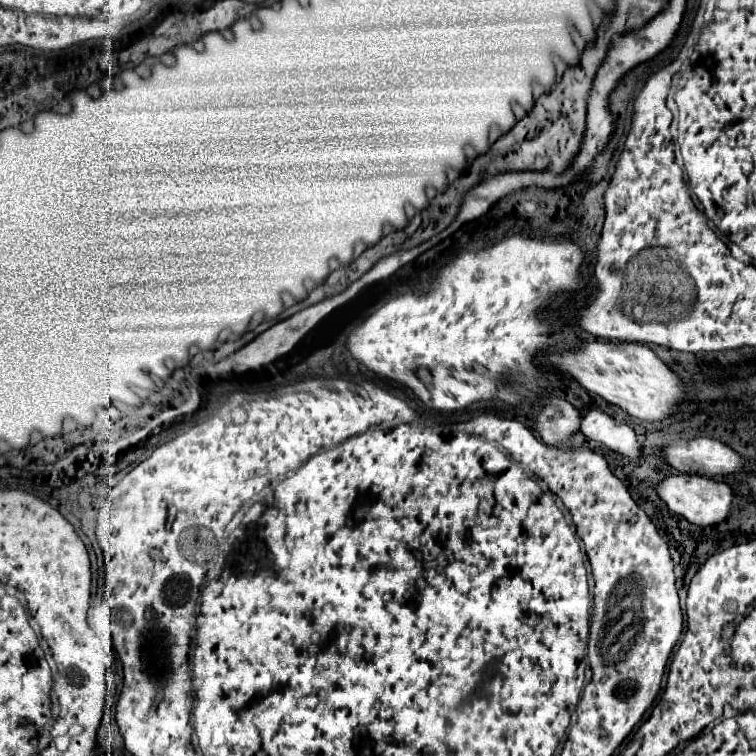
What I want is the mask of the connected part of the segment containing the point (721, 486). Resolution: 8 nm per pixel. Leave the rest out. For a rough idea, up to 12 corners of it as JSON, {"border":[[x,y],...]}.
{"border":[[697,474],[667,476],[655,492],[697,526],[731,512],[731,488]]}

